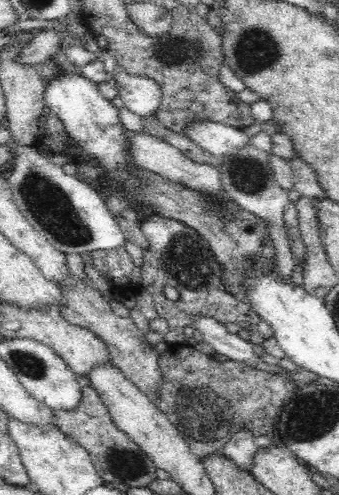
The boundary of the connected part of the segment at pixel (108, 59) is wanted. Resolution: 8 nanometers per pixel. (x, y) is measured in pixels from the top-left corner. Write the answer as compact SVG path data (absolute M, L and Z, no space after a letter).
M95 43L85 47L91 49L95 57L99 57L104 63L108 79L118 89L124 107L140 115L142 119L155 115L162 101L162 91L161 86L154 79L125 73L125 69L121 69L121 66L114 61L113 54L103 50L101 46L97 47Z

